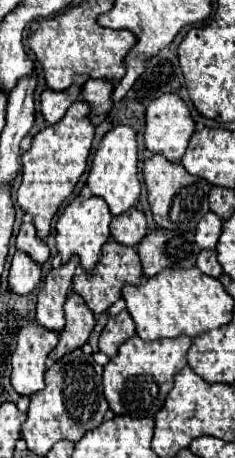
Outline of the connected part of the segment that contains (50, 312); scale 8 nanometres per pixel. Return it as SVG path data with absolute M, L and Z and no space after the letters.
M73 256L67 264L61 264L47 274L43 288L37 294L37 324L49 328L49 330L61 330L65 324L65 312L63 304L71 288L71 280L75 276L75 270L79 266L79 258Z

